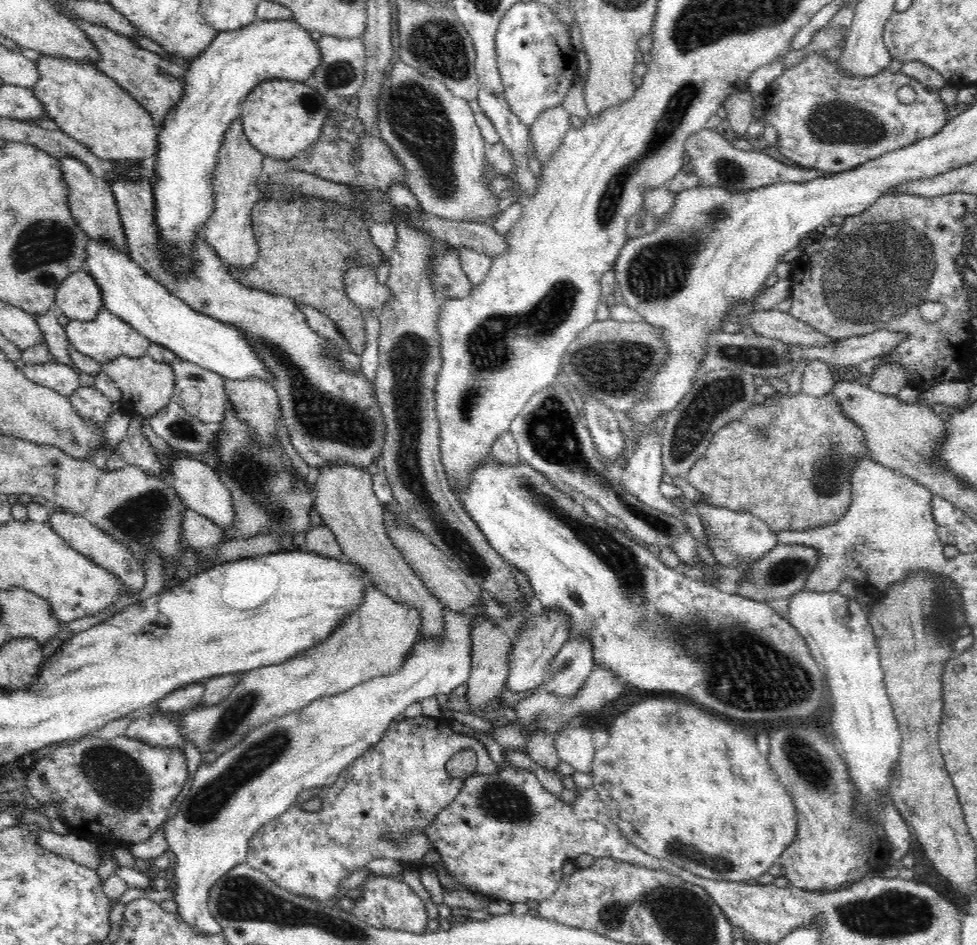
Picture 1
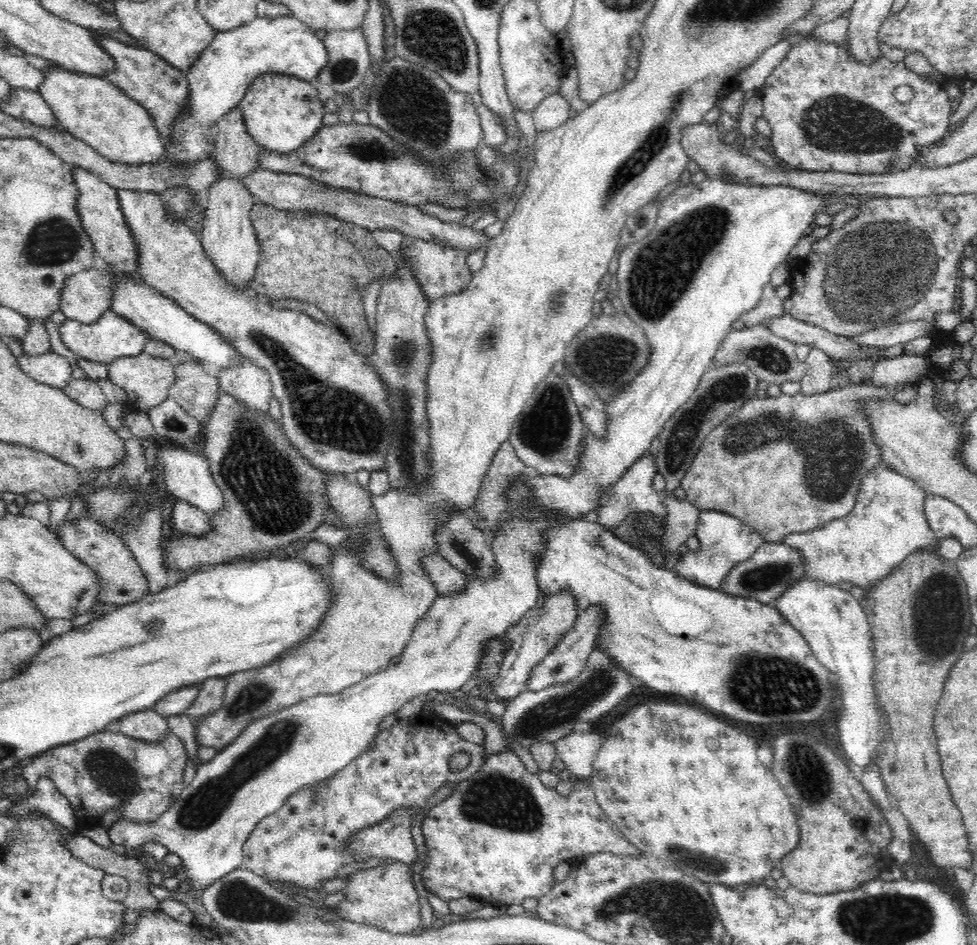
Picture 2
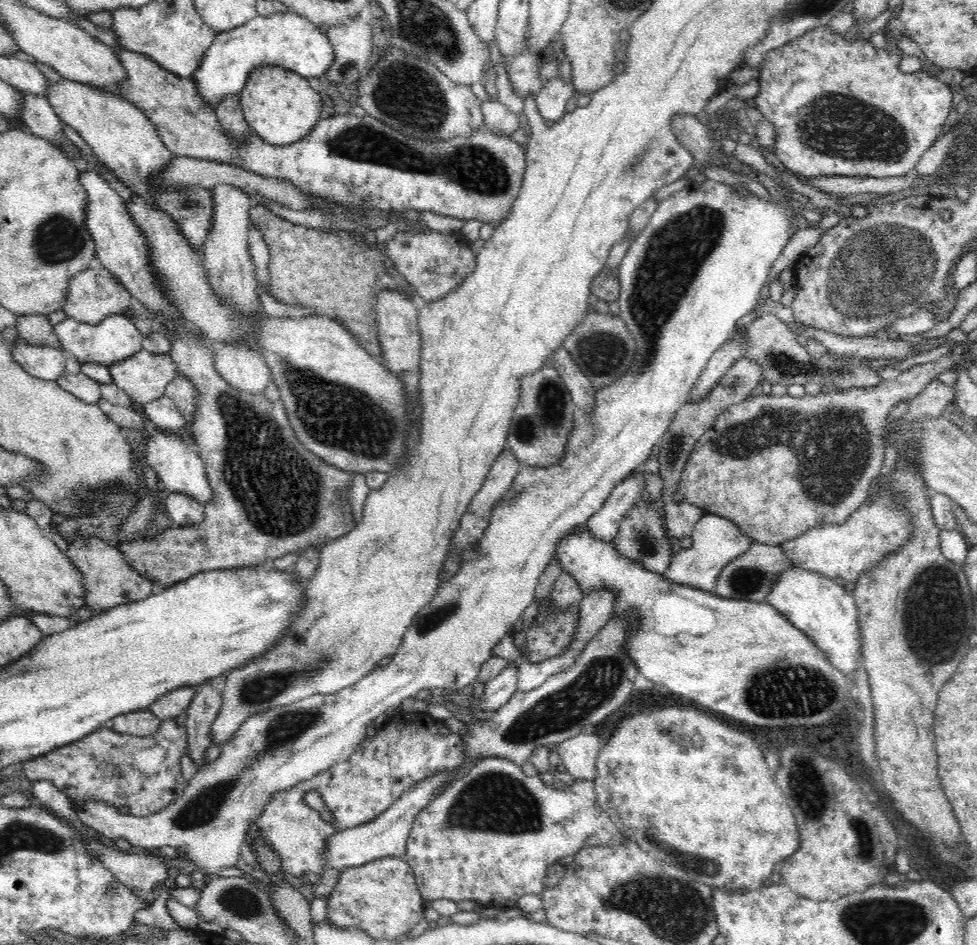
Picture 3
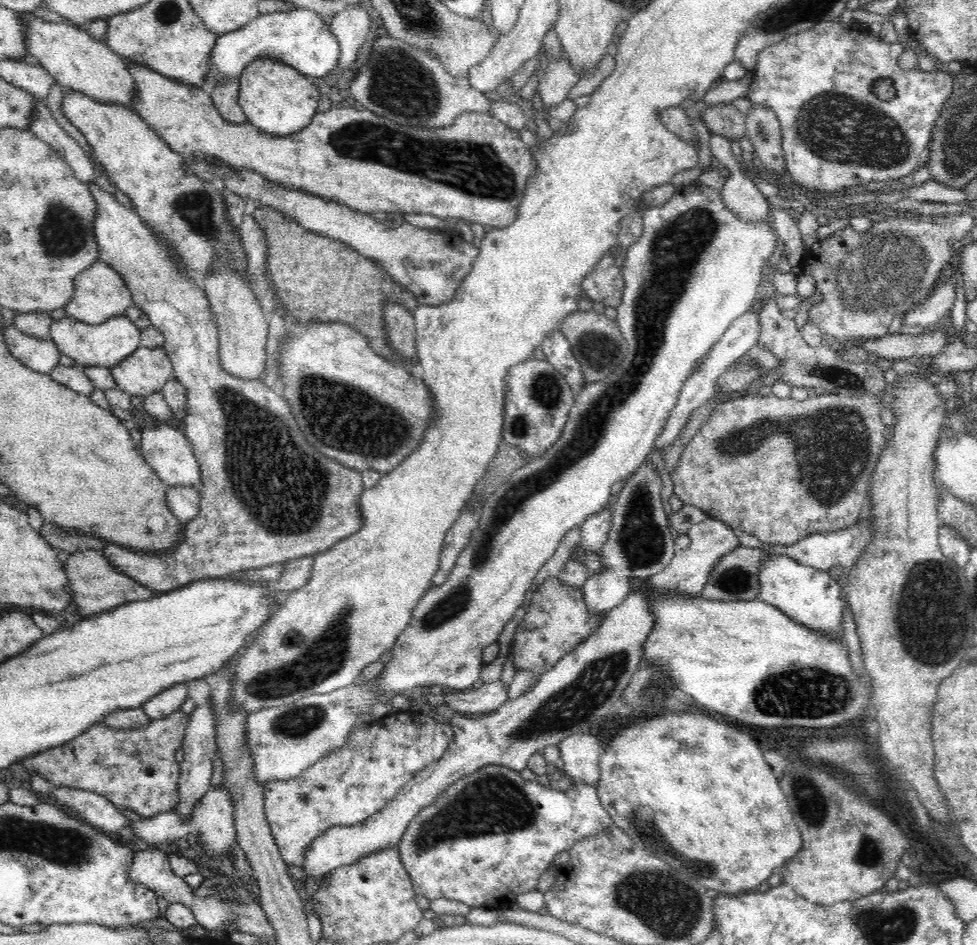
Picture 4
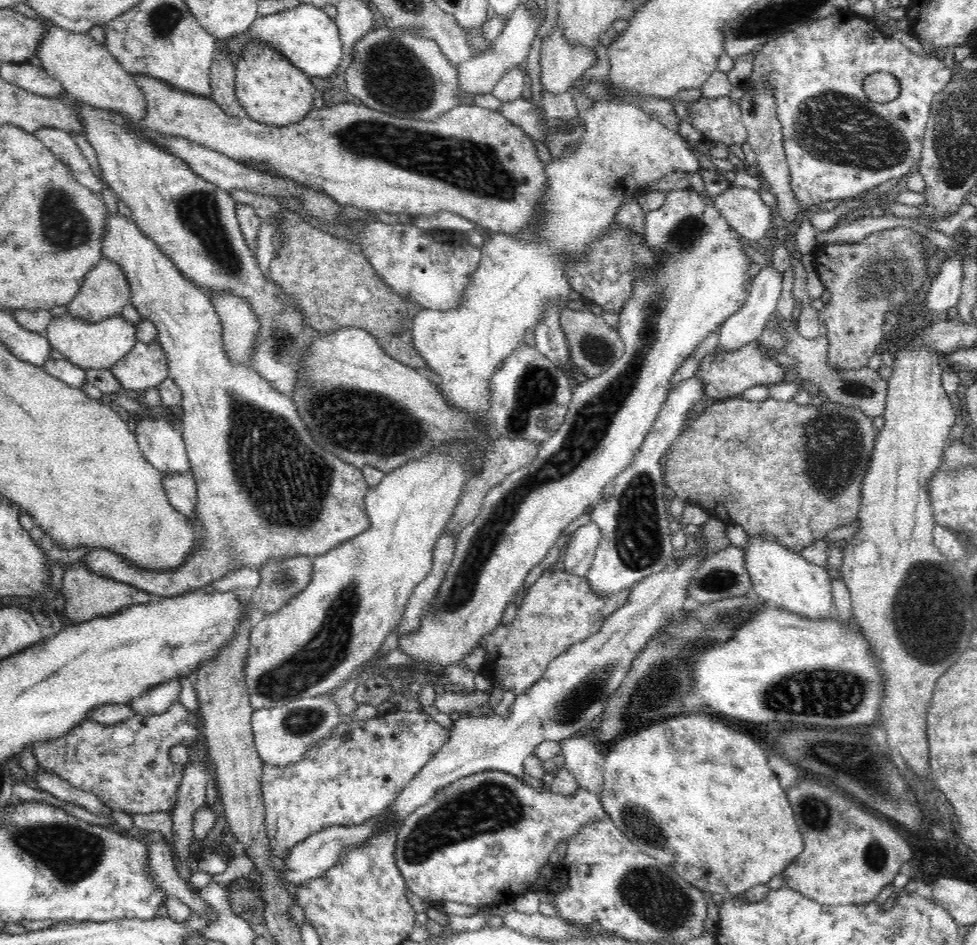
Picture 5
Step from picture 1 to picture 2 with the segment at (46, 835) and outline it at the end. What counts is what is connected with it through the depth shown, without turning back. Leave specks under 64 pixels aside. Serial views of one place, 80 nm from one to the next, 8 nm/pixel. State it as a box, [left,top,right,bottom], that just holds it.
[65,832,159,910]

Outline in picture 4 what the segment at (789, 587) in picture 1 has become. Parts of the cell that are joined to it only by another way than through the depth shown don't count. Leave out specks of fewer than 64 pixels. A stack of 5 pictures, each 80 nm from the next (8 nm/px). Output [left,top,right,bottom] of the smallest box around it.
[701,546,768,602]

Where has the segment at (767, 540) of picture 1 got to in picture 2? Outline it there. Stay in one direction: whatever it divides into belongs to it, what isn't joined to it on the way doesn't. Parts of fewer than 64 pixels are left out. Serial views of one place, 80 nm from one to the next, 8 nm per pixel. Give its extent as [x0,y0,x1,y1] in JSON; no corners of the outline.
[673,509,767,590]

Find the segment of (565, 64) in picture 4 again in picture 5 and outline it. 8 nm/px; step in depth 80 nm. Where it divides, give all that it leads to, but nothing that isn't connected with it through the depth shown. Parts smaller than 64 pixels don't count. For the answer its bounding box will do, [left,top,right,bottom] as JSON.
[541,20,595,94]

